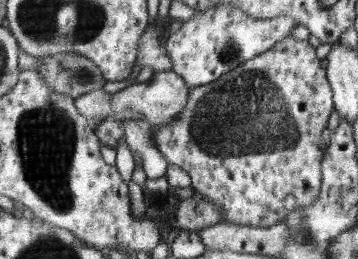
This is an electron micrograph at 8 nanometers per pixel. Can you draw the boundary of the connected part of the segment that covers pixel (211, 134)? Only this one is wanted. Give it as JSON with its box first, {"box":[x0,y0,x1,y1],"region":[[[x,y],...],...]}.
{"box":[153,36,332,228],"region":[[[288,36],[276,43],[270,50],[242,62],[238,67],[233,68],[229,74],[222,76],[214,83],[206,86],[192,87],[189,92],[188,104],[184,110],[171,122],[163,127],[154,127],[153,141],[156,149],[164,154],[166,161],[170,165],[180,166],[186,170],[192,178],[193,188],[204,195],[224,213],[224,223],[239,225],[244,227],[267,228],[282,223],[282,220],[292,213],[297,206],[308,206],[316,197],[319,196],[322,187],[322,159],[320,154],[320,134],[326,128],[328,114],[332,112],[332,102],[330,102],[330,88],[328,88],[326,68],[320,66],[318,58],[314,56],[314,48],[308,41],[300,40]]]}

